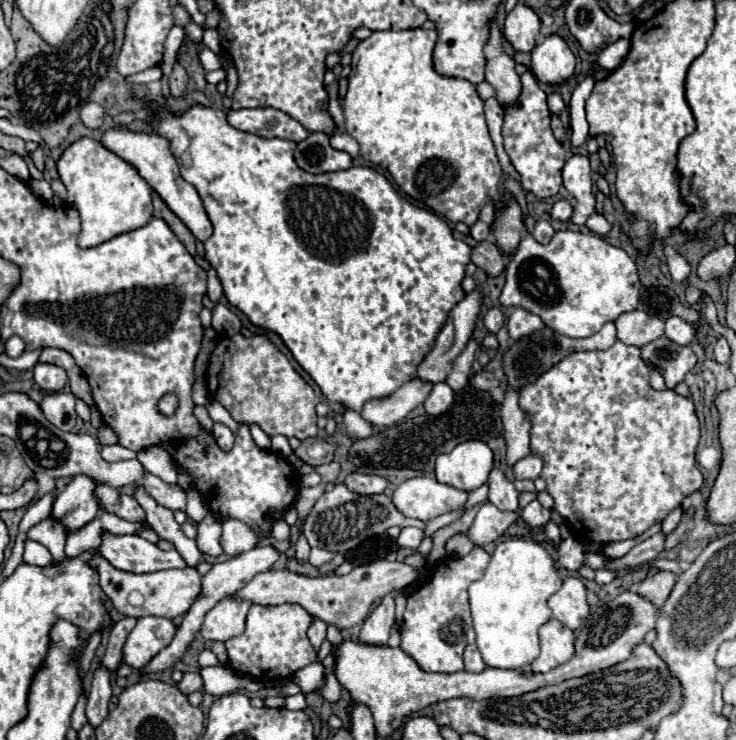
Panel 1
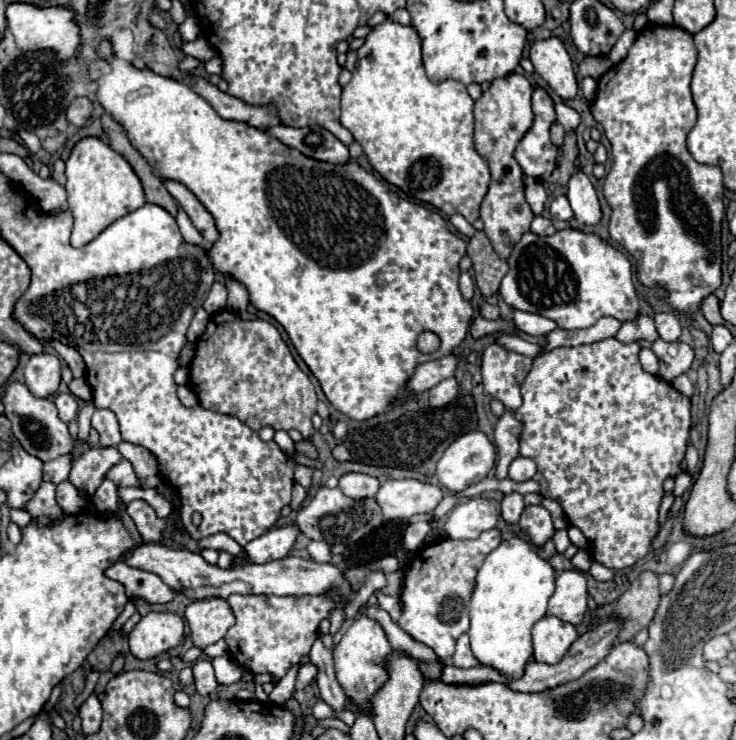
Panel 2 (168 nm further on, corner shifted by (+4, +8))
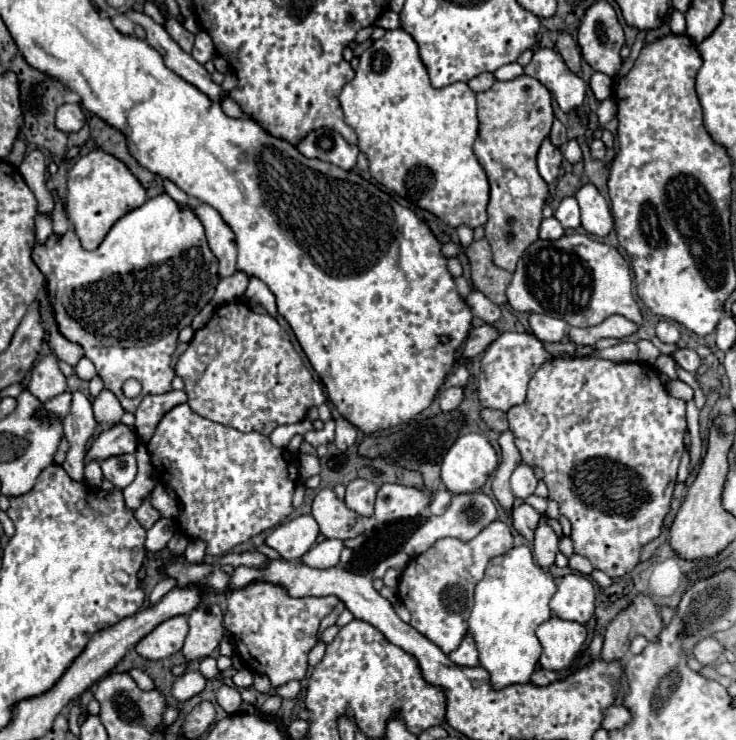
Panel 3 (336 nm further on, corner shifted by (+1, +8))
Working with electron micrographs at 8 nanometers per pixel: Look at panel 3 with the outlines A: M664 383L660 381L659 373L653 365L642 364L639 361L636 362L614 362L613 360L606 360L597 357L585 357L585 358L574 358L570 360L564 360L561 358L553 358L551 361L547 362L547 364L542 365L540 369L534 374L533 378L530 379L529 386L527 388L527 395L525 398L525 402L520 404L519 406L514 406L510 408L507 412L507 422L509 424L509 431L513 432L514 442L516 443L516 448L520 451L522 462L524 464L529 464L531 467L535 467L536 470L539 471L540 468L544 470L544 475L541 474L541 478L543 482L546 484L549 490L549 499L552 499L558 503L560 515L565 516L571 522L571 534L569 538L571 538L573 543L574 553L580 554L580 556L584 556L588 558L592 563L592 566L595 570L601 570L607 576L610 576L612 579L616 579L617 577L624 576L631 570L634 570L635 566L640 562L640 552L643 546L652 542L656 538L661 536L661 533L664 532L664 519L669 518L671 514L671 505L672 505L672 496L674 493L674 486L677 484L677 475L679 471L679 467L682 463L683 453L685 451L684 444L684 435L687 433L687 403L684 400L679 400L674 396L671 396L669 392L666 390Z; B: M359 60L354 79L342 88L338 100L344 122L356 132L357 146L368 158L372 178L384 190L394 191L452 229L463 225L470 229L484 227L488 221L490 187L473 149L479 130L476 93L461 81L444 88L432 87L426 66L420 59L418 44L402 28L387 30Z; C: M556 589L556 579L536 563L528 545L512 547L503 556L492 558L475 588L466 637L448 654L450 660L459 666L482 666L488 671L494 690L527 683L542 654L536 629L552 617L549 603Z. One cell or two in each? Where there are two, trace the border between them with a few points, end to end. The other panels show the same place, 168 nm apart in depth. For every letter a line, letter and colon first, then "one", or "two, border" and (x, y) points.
A: one
B: one
C: two, border (467, 633), (474, 640), (479, 664)

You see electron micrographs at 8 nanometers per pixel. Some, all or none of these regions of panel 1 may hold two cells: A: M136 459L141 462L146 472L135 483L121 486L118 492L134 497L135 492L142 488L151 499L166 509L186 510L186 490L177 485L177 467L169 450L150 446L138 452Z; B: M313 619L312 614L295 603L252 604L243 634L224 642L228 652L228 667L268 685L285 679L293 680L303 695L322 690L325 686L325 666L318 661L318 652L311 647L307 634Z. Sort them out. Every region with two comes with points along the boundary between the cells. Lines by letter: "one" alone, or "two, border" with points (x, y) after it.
A: two, border (146, 471), (150, 471), (166, 483), (176, 485)
B: two, border (317, 661), (301, 667), (291, 679)

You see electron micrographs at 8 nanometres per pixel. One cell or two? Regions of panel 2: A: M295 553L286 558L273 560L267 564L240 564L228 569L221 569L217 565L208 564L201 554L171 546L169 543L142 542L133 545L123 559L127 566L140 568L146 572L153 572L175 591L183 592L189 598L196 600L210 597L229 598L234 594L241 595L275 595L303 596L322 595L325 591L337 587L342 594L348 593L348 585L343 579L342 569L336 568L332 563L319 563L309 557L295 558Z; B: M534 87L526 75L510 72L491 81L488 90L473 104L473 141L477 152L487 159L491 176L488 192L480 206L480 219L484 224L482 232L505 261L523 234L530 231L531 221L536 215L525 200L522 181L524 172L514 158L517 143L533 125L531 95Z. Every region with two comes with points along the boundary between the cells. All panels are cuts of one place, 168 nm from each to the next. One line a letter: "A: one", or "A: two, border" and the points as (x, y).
A: one
B: one

